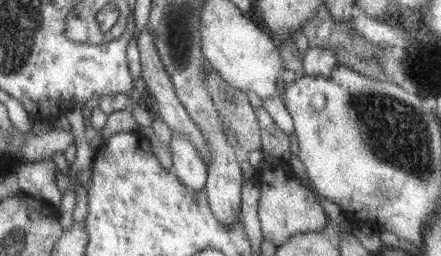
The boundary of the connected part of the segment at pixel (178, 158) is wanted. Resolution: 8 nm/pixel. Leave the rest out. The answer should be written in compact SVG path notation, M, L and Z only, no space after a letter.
M172 133L170 144L173 154L173 167L171 171L187 189L201 191L204 189L207 179L208 167L195 150L195 147L186 141L182 135Z

